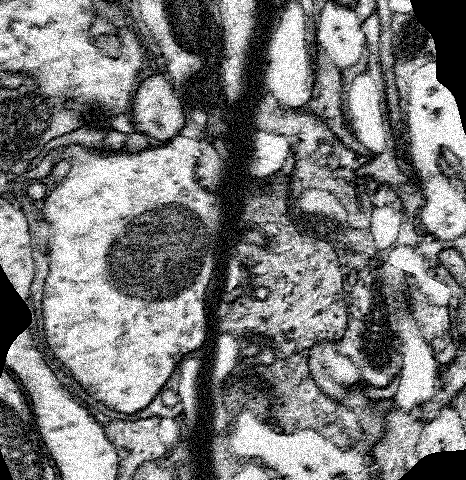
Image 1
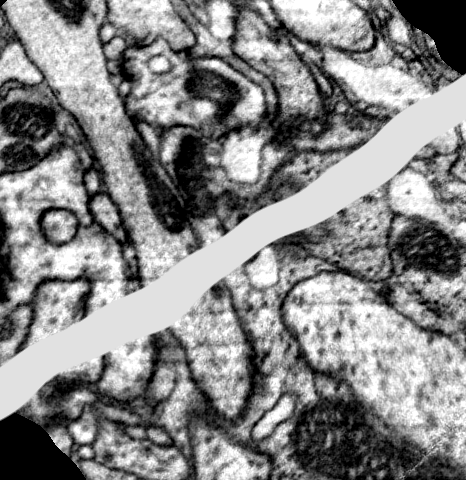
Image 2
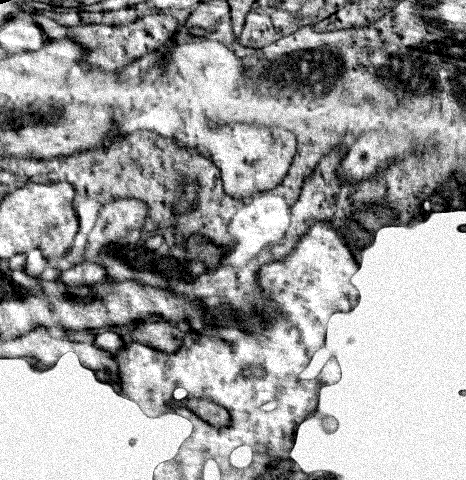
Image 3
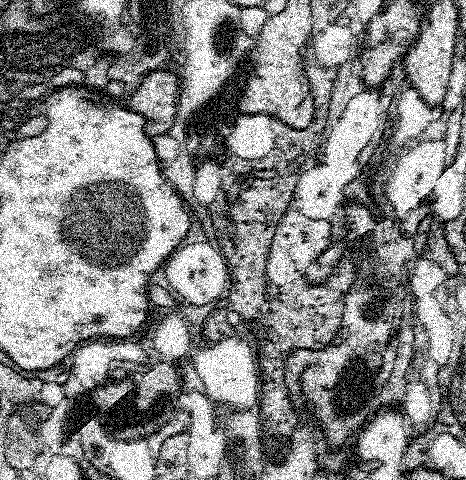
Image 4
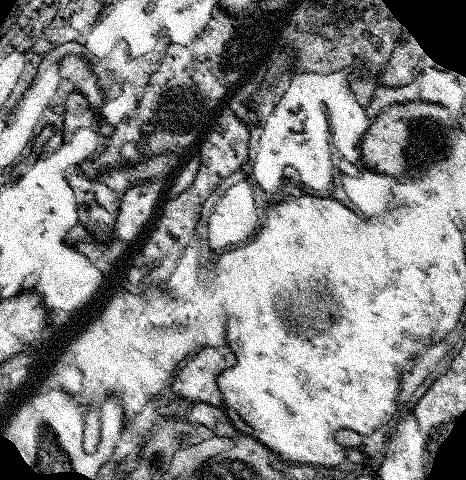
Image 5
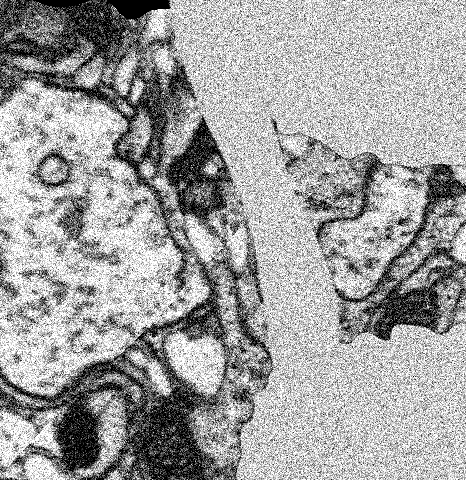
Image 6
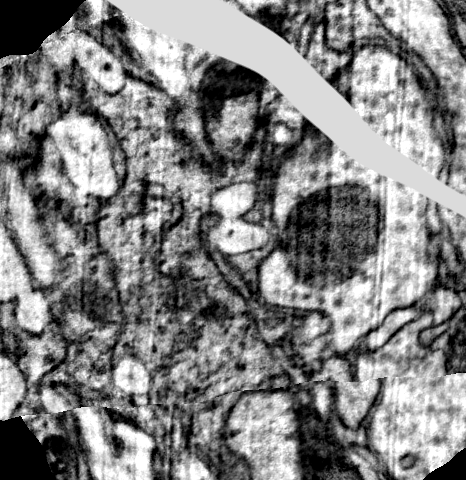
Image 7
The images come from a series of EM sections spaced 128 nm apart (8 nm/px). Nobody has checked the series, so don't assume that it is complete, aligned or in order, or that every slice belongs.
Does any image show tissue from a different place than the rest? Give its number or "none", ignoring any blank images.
none

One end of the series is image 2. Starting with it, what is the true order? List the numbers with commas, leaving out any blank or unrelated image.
2, 3, 6, 5, 4, 1, 7

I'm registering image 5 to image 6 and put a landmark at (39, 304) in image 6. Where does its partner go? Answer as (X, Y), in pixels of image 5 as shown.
(394, 275)

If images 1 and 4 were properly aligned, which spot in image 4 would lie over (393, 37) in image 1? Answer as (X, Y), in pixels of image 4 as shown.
(464, 130)

